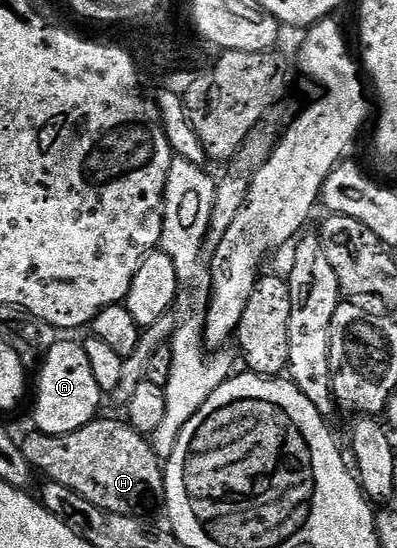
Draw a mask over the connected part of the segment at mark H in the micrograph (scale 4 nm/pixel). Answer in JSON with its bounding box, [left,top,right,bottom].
[21,417,165,515]

